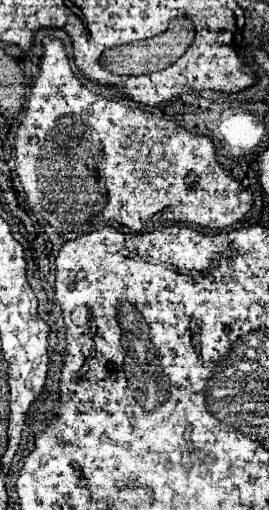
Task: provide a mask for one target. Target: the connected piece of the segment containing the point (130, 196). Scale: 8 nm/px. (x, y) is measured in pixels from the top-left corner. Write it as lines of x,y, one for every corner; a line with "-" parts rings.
44,40
40,74
30,88
30,98
16,126
16,174
36,214
56,230
76,234
88,234
102,224
107,202
108,222
126,226
132,232
141,232
145,221
154,214
162,214
170,222
188,222
210,230
224,230
246,216
252,208
252,192
218,164
216,148
208,136
192,134
172,120
128,104
112,87
84,86
74,76
62,42

